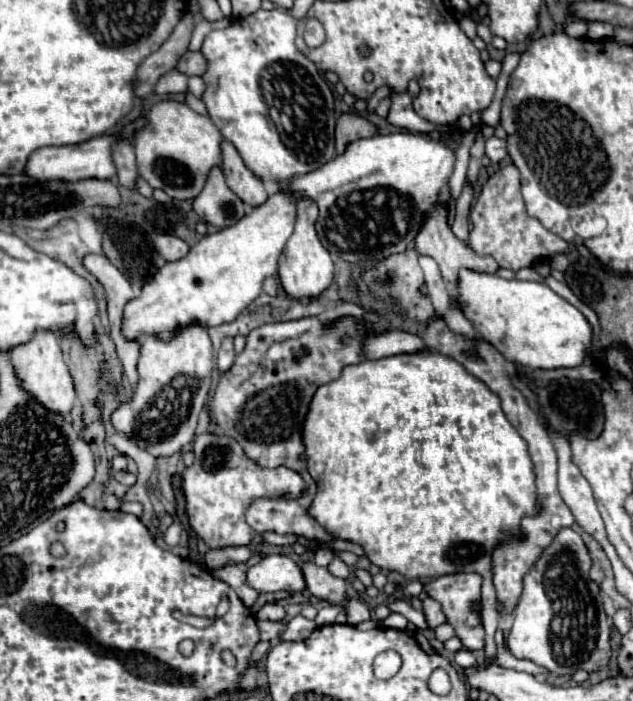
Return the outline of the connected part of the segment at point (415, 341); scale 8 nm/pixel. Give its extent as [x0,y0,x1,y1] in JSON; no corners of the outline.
[363,329,425,359]

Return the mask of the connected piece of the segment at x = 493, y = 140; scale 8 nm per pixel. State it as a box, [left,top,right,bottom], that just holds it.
[485,135,507,163]

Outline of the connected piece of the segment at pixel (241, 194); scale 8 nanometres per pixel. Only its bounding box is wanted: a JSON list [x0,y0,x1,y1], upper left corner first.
[223,141,267,207]

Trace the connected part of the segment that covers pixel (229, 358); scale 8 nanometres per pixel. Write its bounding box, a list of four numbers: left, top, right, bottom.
[217,337,235,371]

